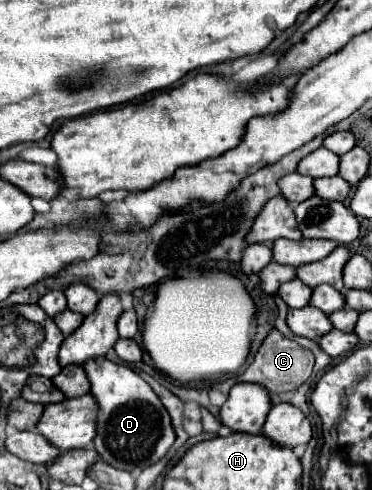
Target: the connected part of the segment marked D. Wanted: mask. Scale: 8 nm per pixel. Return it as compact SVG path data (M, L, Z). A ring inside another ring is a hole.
M97 357L85 361L83 367L91 381L91 395L99 405L97 437L93 439L99 457L113 467L131 473L157 463L173 445L175 431L171 417L165 407L161 407L161 399L157 399L155 391L129 365Z

